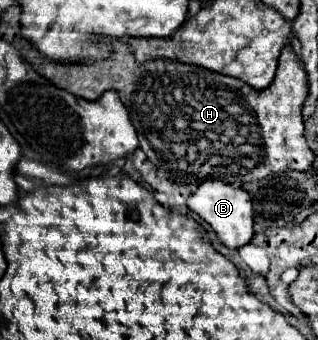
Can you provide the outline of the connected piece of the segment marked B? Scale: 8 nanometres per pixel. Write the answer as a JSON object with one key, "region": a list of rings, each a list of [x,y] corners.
{"region":[[[207,180],[199,186],[195,194],[189,196],[187,206],[191,212],[201,216],[217,234],[221,244],[227,248],[241,248],[251,242],[253,238],[253,210],[251,210],[251,198],[243,188],[233,188],[217,180]]]}

